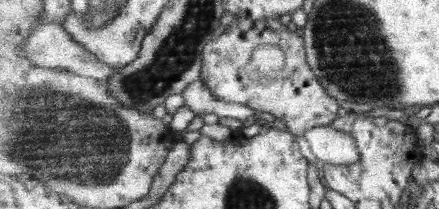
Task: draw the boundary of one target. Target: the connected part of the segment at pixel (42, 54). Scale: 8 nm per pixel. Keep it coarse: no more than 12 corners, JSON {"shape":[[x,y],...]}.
{"shape":[[47,20],[23,45],[36,66],[108,80],[111,65]]}

